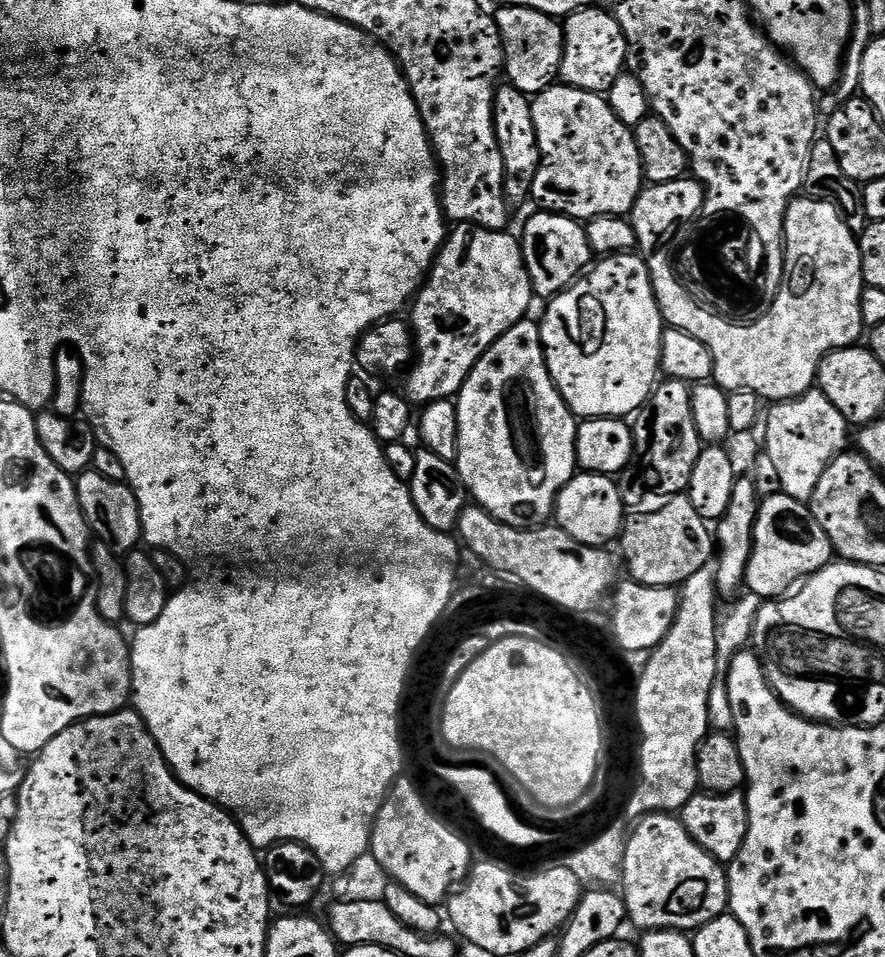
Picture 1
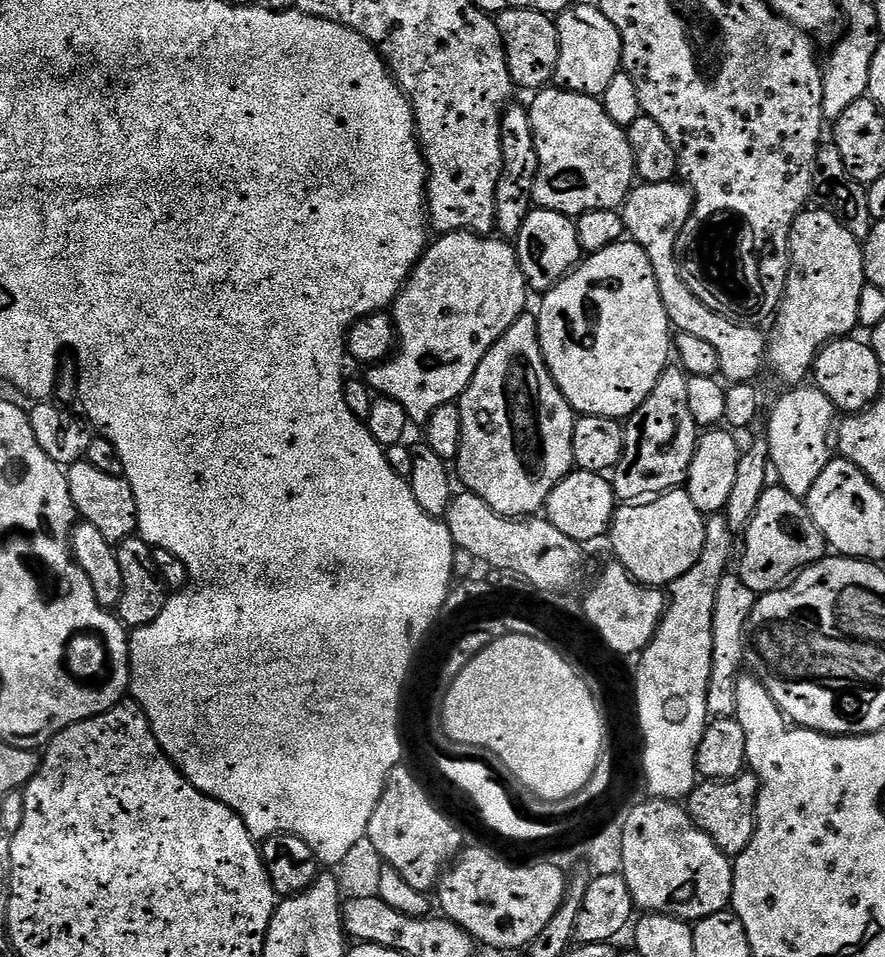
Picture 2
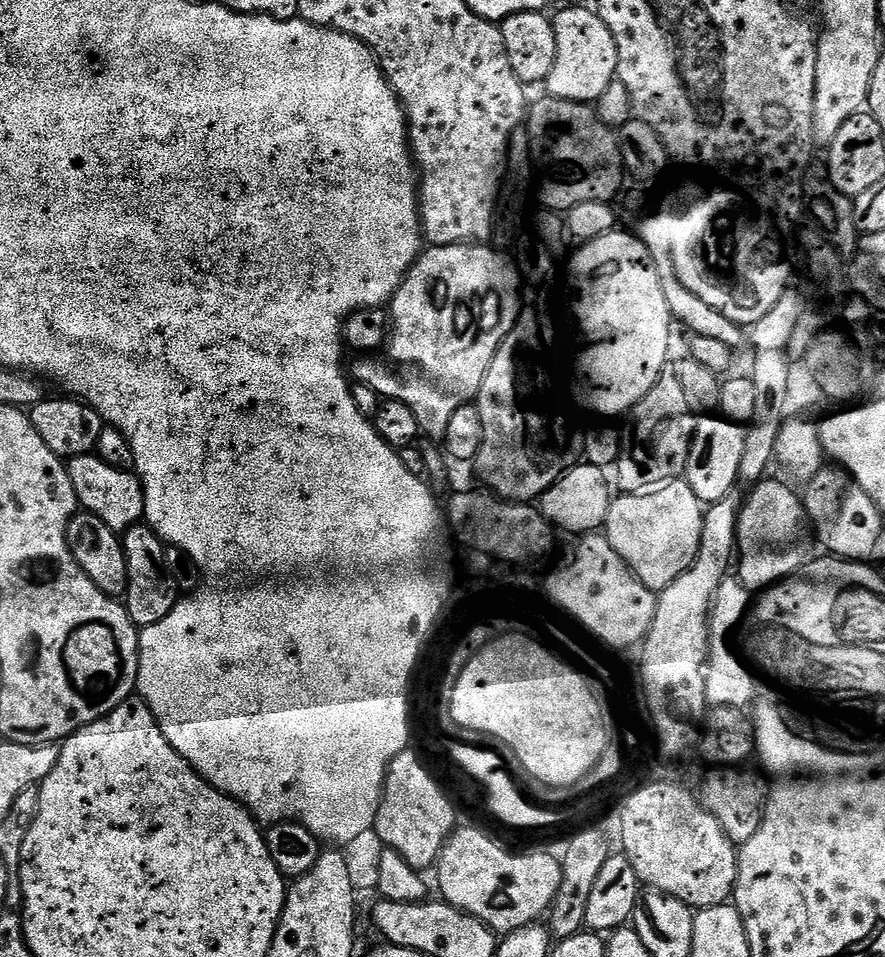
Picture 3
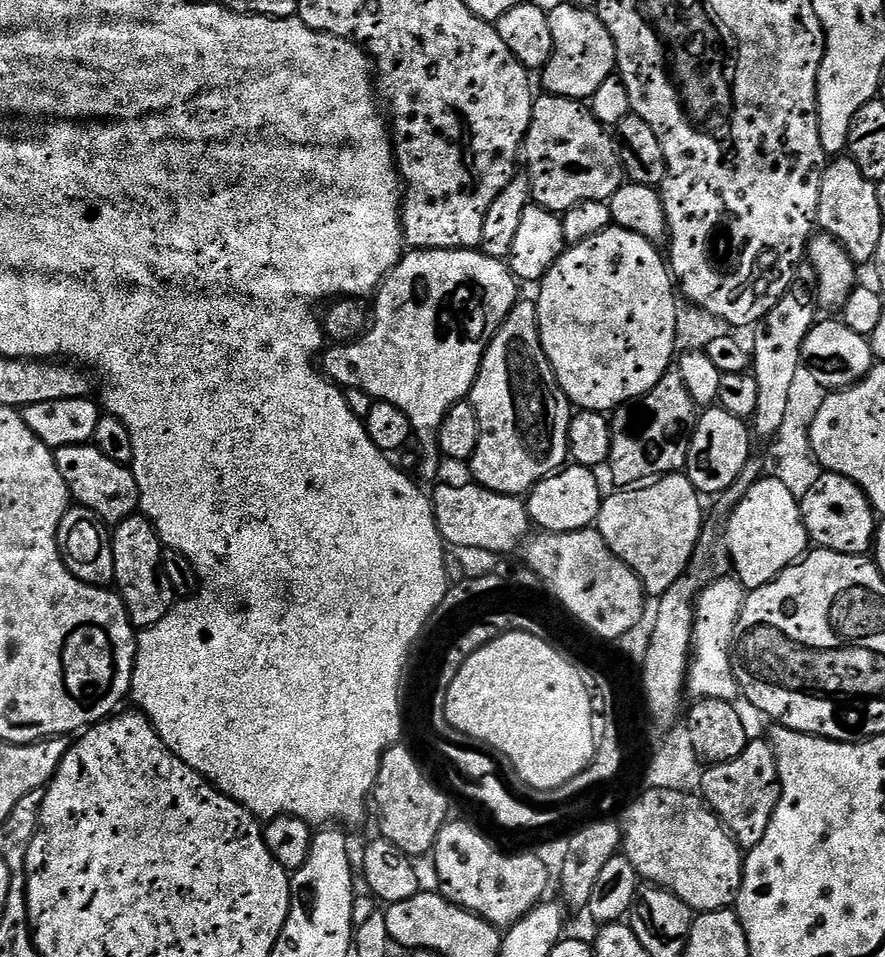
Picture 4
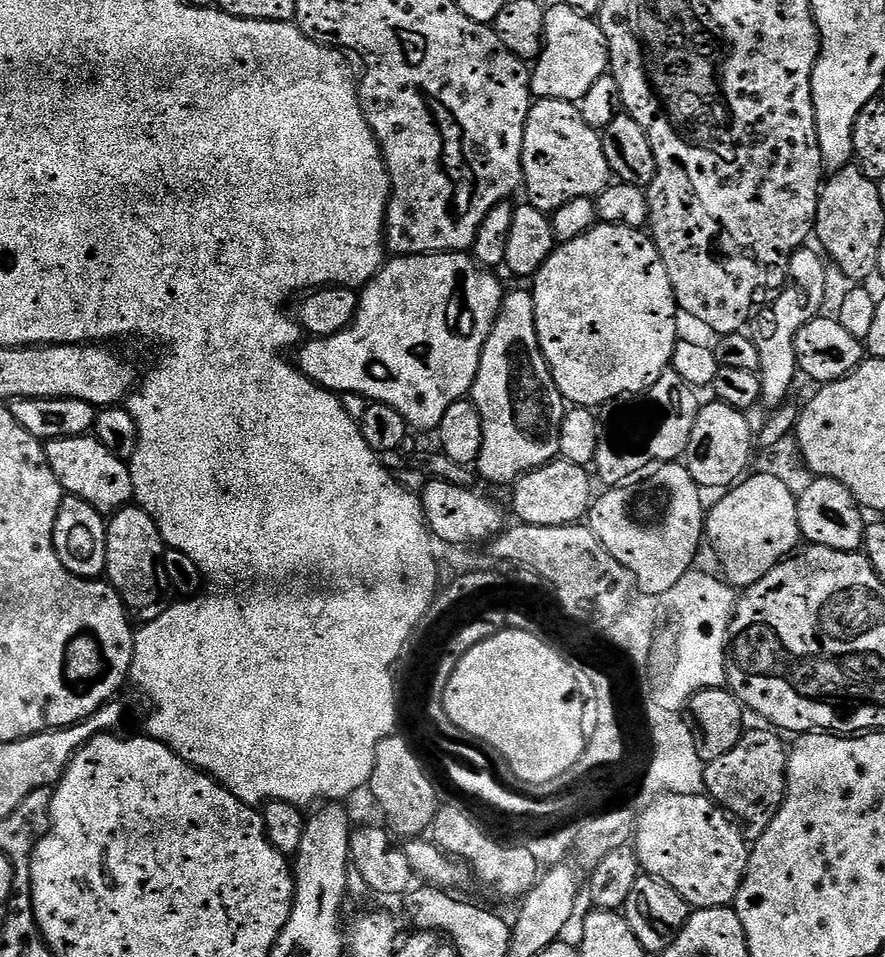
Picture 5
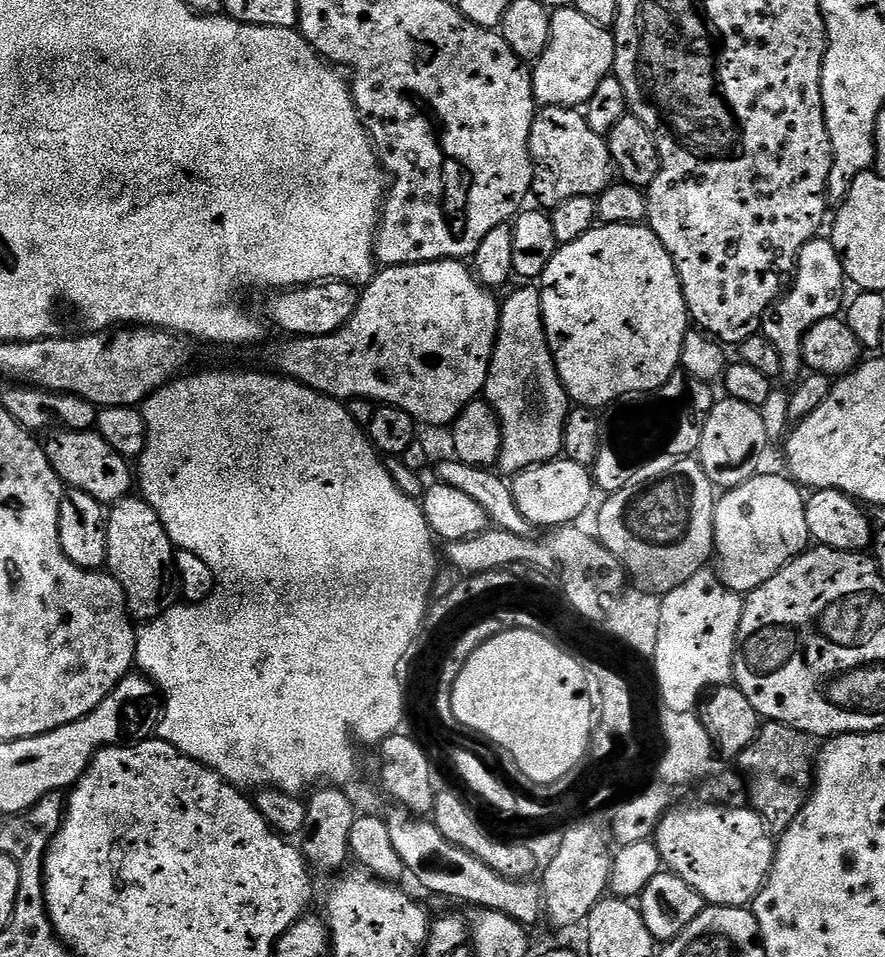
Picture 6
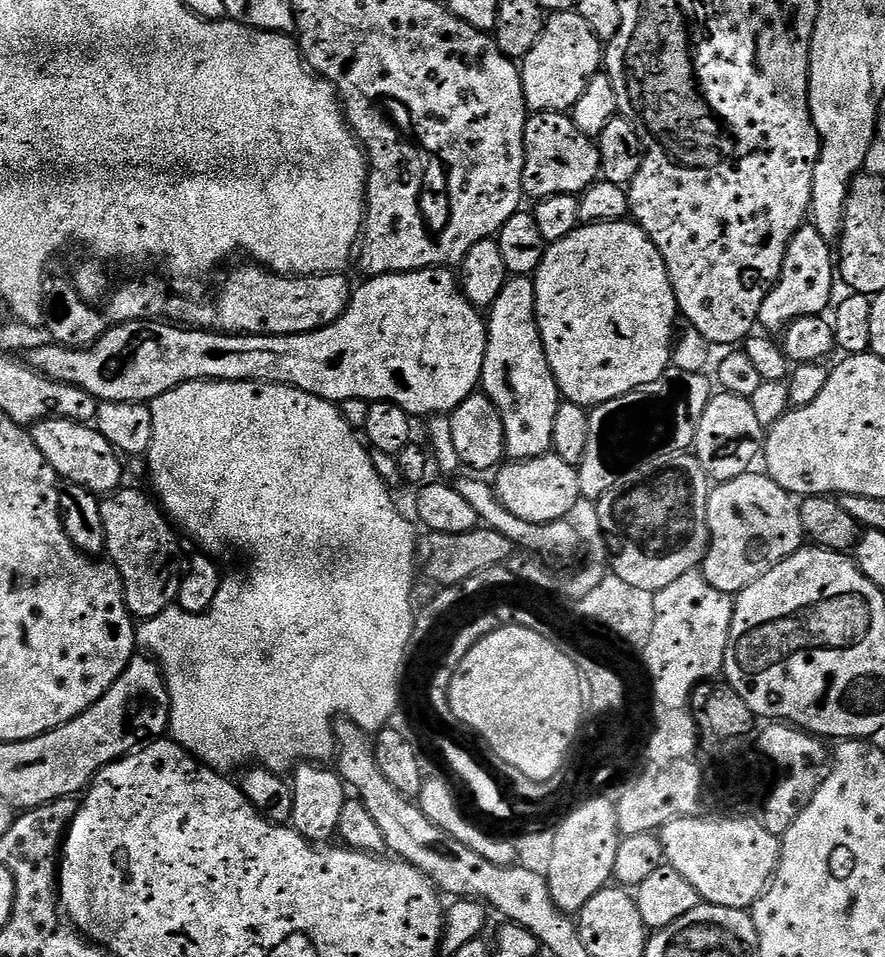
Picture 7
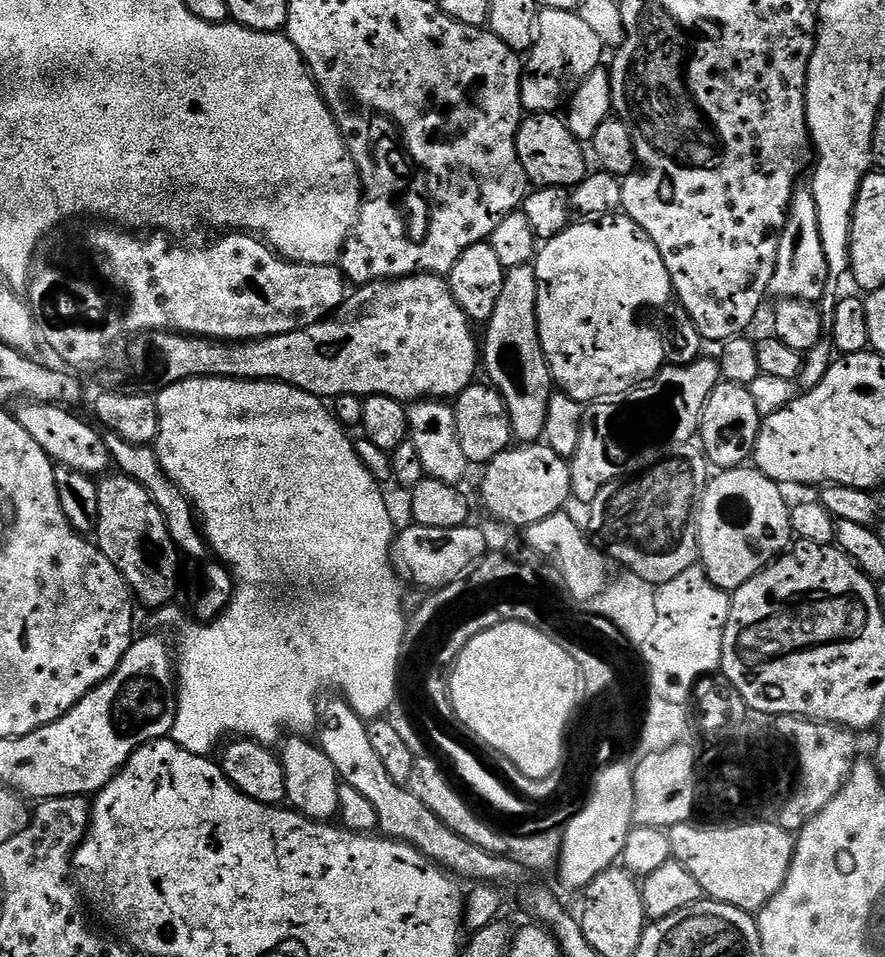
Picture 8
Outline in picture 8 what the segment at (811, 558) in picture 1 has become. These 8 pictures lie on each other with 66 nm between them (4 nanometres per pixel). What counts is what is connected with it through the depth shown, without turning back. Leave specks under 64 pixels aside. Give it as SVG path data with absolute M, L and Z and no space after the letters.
M741 466L713 475L704 489L698 509L700 560L710 582L731 594L754 578L769 564L789 551L794 540L790 504L784 501L781 485L752 466Z

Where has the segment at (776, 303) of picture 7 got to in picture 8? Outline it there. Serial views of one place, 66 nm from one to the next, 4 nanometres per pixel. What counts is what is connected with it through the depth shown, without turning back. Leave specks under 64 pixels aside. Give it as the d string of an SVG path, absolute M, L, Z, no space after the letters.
M800 190L792 198L792 206L788 210L788 225L784 227L782 242L778 246L778 262L774 270L774 278L768 287L769 293L780 300L811 300L819 302L830 288L830 277L826 266L826 254L822 254L822 237L818 235L818 210L811 191Z

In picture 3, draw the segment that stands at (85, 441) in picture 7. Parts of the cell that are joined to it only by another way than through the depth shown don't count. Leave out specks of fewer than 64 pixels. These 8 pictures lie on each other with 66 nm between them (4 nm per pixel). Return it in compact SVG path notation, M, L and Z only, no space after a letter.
M94 454L71 457L66 467L74 486L77 505L83 511L102 518L102 522L106 522L112 532L123 534L144 520L144 495L135 471L114 470L114 466L106 466L106 462Z

